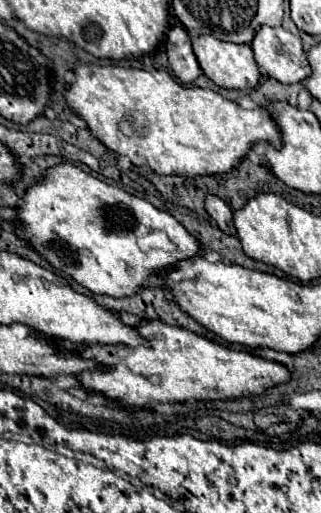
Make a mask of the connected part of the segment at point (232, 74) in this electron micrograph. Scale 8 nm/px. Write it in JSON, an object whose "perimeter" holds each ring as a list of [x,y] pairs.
{"perimeter":[[[203,34],[193,42],[193,52],[205,76],[221,88],[253,88],[259,82],[259,66],[247,44],[233,44]]]}

